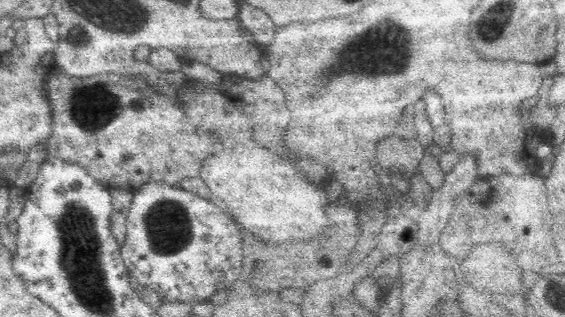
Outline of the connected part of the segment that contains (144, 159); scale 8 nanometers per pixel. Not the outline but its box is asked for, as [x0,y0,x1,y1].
[45,64,213,191]

